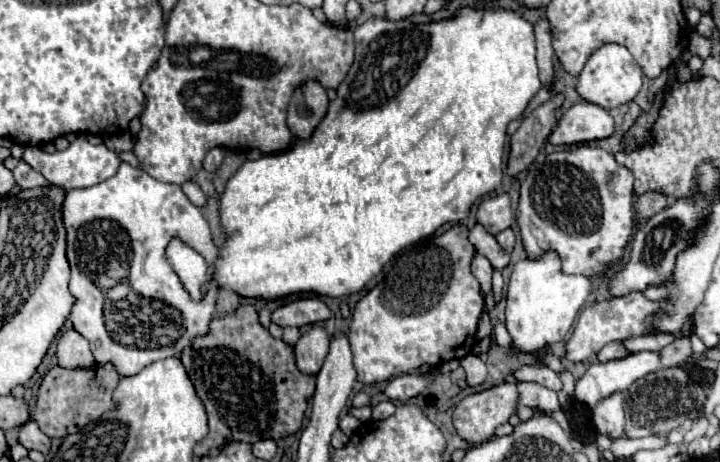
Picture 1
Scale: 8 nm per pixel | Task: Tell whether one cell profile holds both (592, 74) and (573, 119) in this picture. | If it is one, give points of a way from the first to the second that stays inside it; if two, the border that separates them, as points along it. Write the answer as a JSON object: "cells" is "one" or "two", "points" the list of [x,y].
{"cells":"two","points":[[583,101],[591,102],[592,104],[597,104],[598,106],[601,106],[602,108],[605,108],[606,110],[612,112]]}

